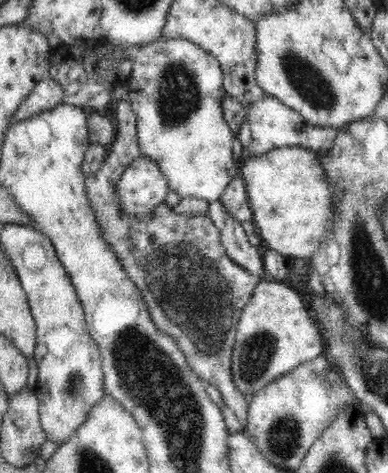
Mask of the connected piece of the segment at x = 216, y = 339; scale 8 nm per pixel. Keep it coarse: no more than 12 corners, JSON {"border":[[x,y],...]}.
{"border":[[126,82],[116,134],[85,178],[104,240],[245,430],[232,379],[240,316],[262,278],[208,214],[126,215],[116,184],[141,154]]}

